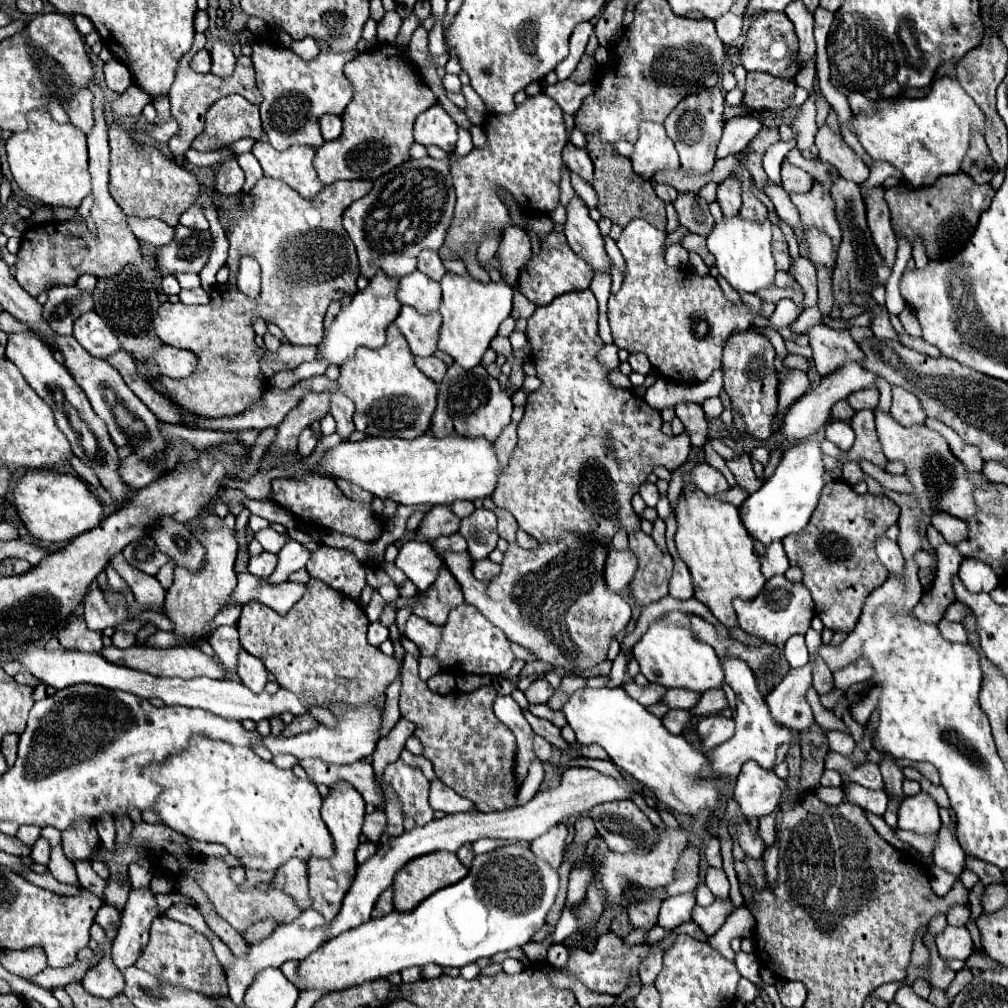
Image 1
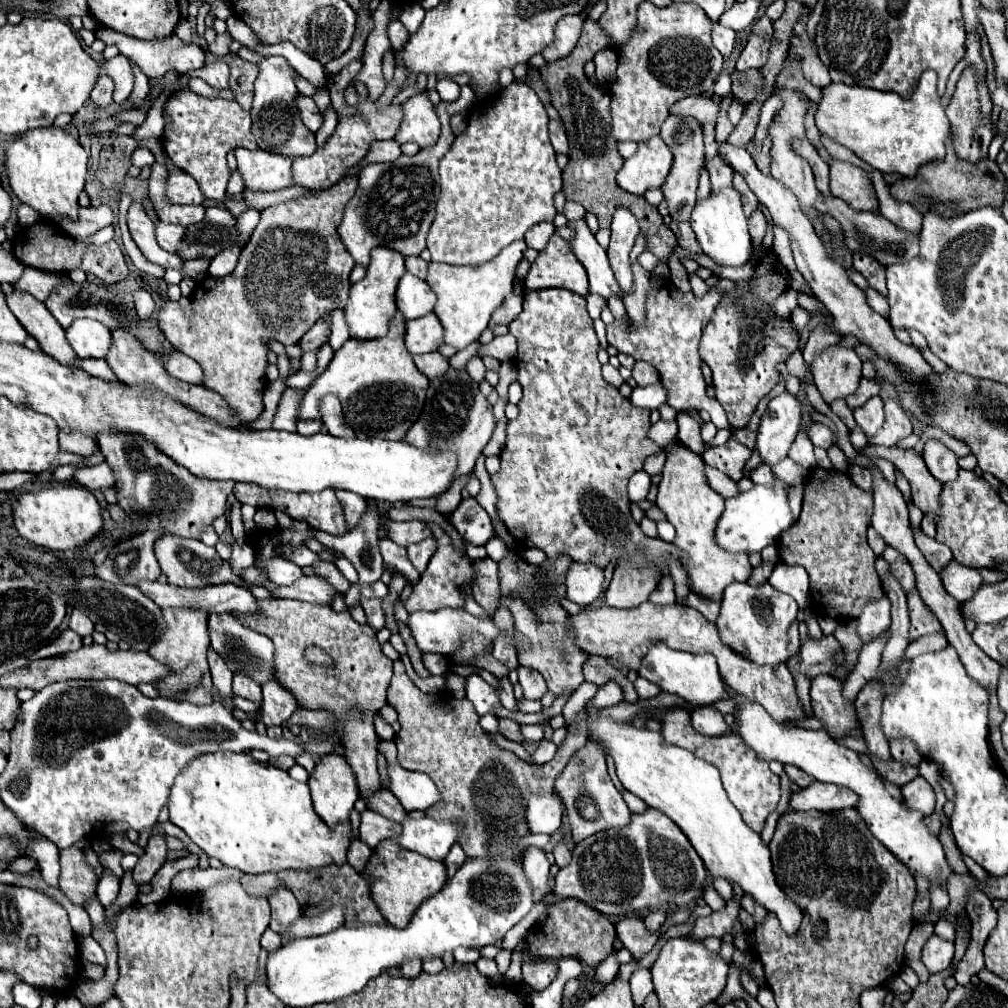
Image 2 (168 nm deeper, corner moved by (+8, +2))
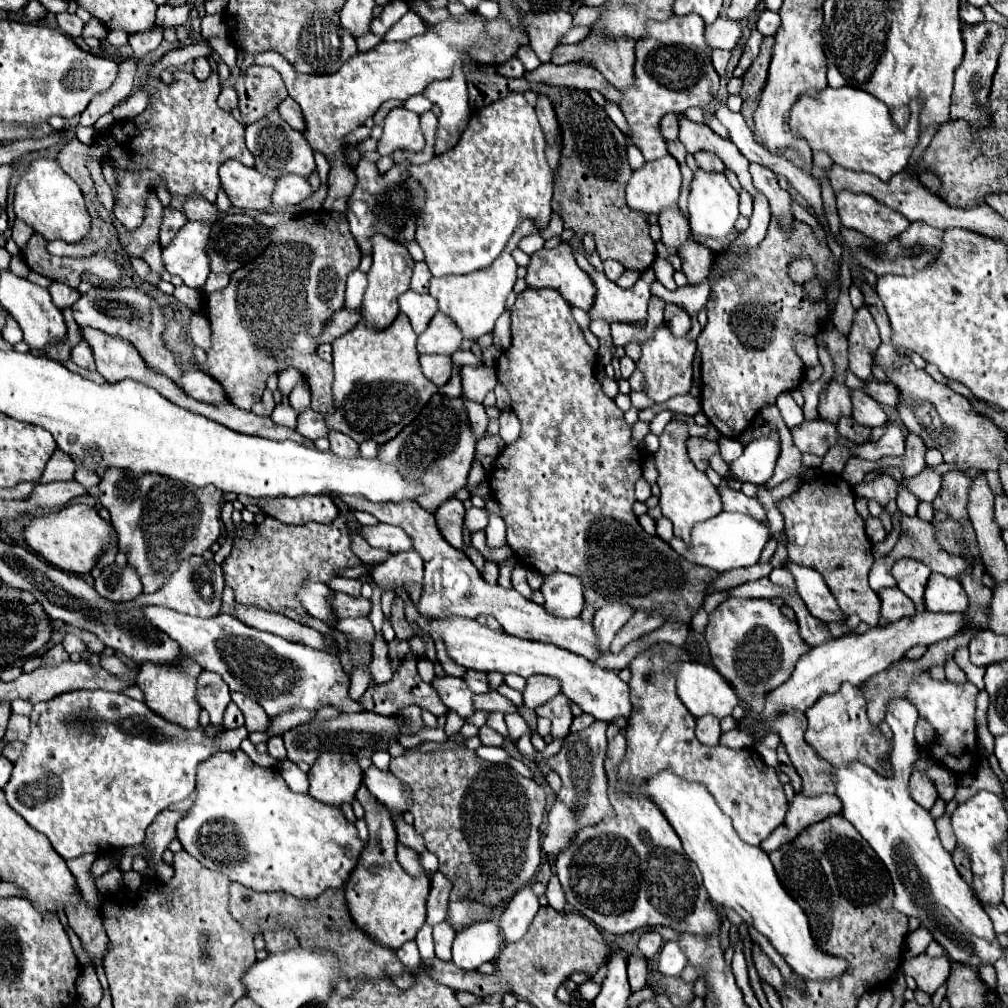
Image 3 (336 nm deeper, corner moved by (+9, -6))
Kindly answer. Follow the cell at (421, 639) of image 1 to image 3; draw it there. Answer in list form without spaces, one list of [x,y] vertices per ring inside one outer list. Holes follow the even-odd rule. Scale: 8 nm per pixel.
[[[448,617],[448,619],[434,619],[430,621],[430,627],[442,637],[448,655],[462,667],[474,669],[474,671],[498,671],[498,673],[516,673],[522,677],[530,675],[550,675],[556,677],[562,683],[562,693],[568,695],[572,703],[576,703],[584,713],[596,717],[598,721],[610,723],[614,717],[628,717],[632,711],[630,697],[628,697],[628,685],[614,673],[614,671],[602,671],[598,667],[592,667],[592,663],[576,653],[570,653],[562,647],[540,643],[540,641],[526,641],[508,633],[498,633],[488,629],[486,625],[480,625],[472,619],[462,617]]]

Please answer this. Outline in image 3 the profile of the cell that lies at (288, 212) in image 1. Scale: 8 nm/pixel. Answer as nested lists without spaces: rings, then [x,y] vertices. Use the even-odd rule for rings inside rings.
[[[302,213],[290,219],[288,223],[272,227],[270,231],[274,235],[270,247],[256,261],[244,265],[240,271],[234,271],[226,289],[208,295],[204,301],[208,321],[212,325],[212,347],[208,351],[206,373],[210,373],[224,387],[230,403],[250,411],[252,403],[260,401],[266,387],[266,379],[274,373],[294,367],[304,375],[310,387],[312,409],[318,413],[330,413],[330,409],[334,407],[334,373],[332,365],[316,353],[318,337],[332,313],[344,307],[346,277],[352,269],[358,267],[360,249],[352,239],[348,221],[342,217],[332,217],[330,213]]]

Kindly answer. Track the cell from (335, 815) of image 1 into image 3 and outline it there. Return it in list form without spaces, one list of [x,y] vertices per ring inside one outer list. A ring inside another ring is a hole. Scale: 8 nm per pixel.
[[[326,751],[326,753],[320,755],[320,759],[316,759],[316,763],[310,767],[308,779],[310,779],[310,795],[312,795],[316,801],[322,801],[322,803],[326,803],[326,805],[340,807],[342,803],[352,803],[352,801],[354,801],[354,795],[356,795],[356,791],[358,791],[358,787],[360,787],[360,783],[362,783],[362,769],[360,769],[356,757]]]

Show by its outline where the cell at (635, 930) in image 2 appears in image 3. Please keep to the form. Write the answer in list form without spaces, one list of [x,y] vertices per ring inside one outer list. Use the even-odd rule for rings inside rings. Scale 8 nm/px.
[[[628,957],[628,981],[630,981],[630,989],[632,991],[640,991],[642,987],[646,987],[646,979],[648,979],[646,961],[640,959],[640,957]]]

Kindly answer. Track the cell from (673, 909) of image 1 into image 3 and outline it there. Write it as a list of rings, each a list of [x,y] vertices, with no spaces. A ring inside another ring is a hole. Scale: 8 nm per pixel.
[[[646,931],[646,933],[640,937],[640,941],[638,941],[638,951],[640,951],[646,959],[656,957],[658,951],[660,951],[660,947],[662,947],[662,939],[660,939],[660,935],[656,935],[656,933],[652,933],[652,931]]]

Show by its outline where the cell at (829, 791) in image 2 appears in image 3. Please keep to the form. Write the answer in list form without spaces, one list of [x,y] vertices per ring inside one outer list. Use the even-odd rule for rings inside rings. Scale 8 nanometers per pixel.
[[[798,793],[794,797],[794,801],[790,803],[784,823],[778,825],[772,831],[772,835],[760,843],[760,849],[766,853],[772,853],[772,851],[780,849],[784,843],[790,843],[792,839],[796,839],[796,835],[800,835],[800,831],[804,831],[812,823],[822,821],[828,815],[834,815],[840,811],[842,811],[842,803],[836,795],[804,797]]]

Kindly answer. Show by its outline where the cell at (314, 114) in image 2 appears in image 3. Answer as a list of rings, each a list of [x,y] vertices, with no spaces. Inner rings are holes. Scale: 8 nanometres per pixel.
[[[286,97],[280,105],[278,105],[278,113],[280,117],[290,125],[294,127],[296,131],[302,131],[304,129],[304,119],[302,119],[302,111],[298,107],[298,103],[290,97]]]

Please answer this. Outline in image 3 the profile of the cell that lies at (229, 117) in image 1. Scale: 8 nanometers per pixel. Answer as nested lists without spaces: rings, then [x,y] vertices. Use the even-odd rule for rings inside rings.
[[[174,71],[172,73],[174,81],[166,85],[164,81],[152,81],[148,85],[150,89],[150,103],[148,107],[136,115],[136,119],[124,121],[124,125],[112,125],[112,129],[100,133],[92,145],[80,143],[76,137],[72,137],[62,151],[58,153],[56,161],[58,165],[80,185],[84,195],[92,193],[92,177],[86,167],[88,159],[96,161],[110,161],[116,173],[116,199],[114,199],[114,217],[126,227],[126,229],[136,229],[140,227],[144,219],[144,209],[146,209],[146,197],[150,191],[154,191],[158,185],[164,185],[170,195],[182,195],[182,197],[204,197],[206,201],[214,203],[216,193],[220,189],[220,179],[218,179],[218,169],[224,161],[228,159],[238,159],[246,167],[254,167],[254,155],[246,149],[244,143],[244,125],[240,125],[232,113],[222,111],[216,103],[216,95],[220,93],[219,75],[212,71],[210,79],[198,81],[192,73],[186,71]]]

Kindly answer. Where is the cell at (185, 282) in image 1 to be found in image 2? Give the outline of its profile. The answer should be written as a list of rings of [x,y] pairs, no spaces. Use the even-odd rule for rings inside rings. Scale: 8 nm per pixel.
[[[107,226],[95,233],[93,237],[89,237],[89,239],[76,238],[76,240],[83,243],[84,245],[101,245],[109,241],[109,235],[113,234],[114,232],[115,231],[112,226]]]

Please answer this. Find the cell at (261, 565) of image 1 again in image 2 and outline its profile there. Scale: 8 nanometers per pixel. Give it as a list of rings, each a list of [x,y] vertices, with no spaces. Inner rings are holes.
[[[273,557],[273,559],[265,559],[263,569],[269,577],[269,581],[273,581],[275,585],[291,585],[295,579],[299,579],[301,567],[297,567],[295,563],[281,559],[281,557]]]

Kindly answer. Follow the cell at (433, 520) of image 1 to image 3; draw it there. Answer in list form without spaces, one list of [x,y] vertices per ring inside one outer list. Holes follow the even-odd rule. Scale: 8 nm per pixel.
[[[358,523],[358,531],[376,549],[382,549],[388,553],[400,553],[400,551],[412,549],[412,539],[408,539],[408,535],[404,531],[400,531],[400,527],[384,525],[384,523],[370,527],[370,525]]]

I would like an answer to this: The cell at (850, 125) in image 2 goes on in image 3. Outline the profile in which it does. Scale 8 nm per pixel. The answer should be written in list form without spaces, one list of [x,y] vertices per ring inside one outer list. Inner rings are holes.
[[[826,87],[816,95],[800,95],[790,111],[790,127],[796,137],[806,139],[812,151],[824,151],[840,167],[872,173],[882,181],[904,171],[918,143],[918,101],[910,103],[910,121],[904,131],[896,129],[888,107],[874,95],[854,87]]]

